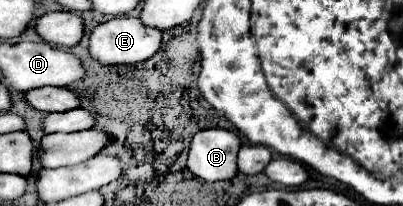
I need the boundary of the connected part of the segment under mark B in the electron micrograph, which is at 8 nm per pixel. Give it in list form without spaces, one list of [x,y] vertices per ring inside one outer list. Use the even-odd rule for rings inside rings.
[[[209,128],[193,136],[187,168],[205,182],[233,180],[237,174],[237,152],[243,146],[233,130]]]

